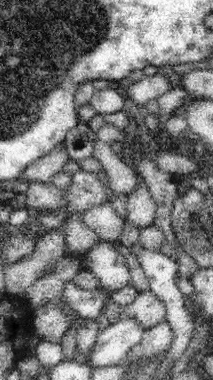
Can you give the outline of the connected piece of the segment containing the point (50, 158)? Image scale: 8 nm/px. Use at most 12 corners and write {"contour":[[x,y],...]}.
{"contour":[[65,144],[27,167],[20,175],[51,184],[68,161]]}

